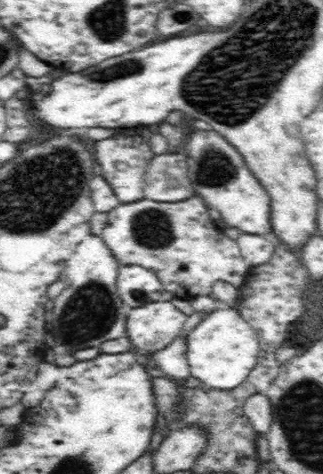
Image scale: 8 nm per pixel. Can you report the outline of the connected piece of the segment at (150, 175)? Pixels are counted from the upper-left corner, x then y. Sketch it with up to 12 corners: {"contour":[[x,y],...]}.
{"contour":[[160,154],[145,172],[145,197],[182,202],[194,196],[182,154]]}

